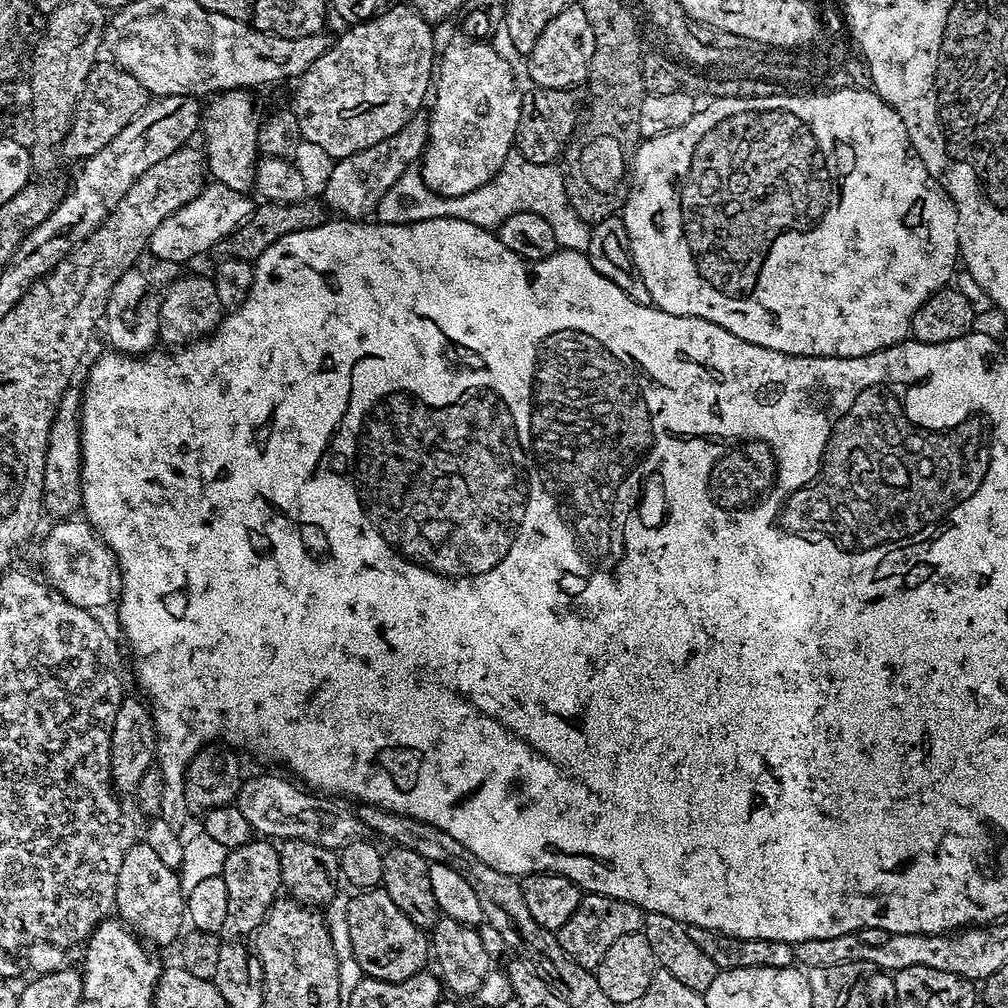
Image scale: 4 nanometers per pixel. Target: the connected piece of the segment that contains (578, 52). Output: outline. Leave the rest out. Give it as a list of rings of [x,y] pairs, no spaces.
[[[573,6],[562,10],[538,38],[534,50],[527,57],[531,83],[538,88],[571,88],[587,81],[590,58],[594,54],[594,30],[583,7]]]

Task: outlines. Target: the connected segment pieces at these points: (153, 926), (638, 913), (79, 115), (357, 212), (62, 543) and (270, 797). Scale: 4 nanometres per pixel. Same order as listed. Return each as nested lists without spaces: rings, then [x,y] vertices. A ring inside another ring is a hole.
[[[137,842],[122,858],[122,870],[118,870],[115,915],[123,920],[141,940],[149,945],[175,945],[186,924],[186,892],[180,889],[177,869],[166,866],[150,846]]]
[[[584,894],[578,902],[578,910],[574,910],[570,918],[566,918],[564,925],[556,933],[556,940],[565,954],[574,962],[578,962],[578,966],[594,970],[598,962],[602,962],[602,954],[610,950],[610,945],[618,942],[622,934],[641,931],[643,923],[644,912],[637,904],[609,896]]]
[[[97,62],[86,78],[85,88],[81,92],[79,104],[71,118],[68,135],[63,142],[63,151],[72,156],[87,158],[98,154],[124,127],[150,103],[150,93],[119,64],[115,62]]]
[[[424,114],[411,116],[390,138],[382,138],[374,146],[366,146],[366,150],[358,150],[349,156],[341,156],[335,161],[332,173],[324,184],[322,200],[329,209],[332,208],[337,217],[345,220],[364,220],[376,211],[378,202],[411,164],[417,163],[428,146],[429,117]]]
[[[83,518],[61,519],[53,523],[54,526],[44,536],[44,545],[40,548],[40,560],[44,563],[43,579],[47,581],[50,588],[62,600],[69,600],[74,606],[97,610],[104,608],[108,603],[113,603],[118,592],[118,569],[116,566],[116,555],[104,545],[104,540],[100,537],[92,525]]]
[[[256,776],[253,780],[245,779],[241,783],[235,806],[238,810],[242,810],[246,822],[250,822],[253,833],[264,838],[275,838],[280,842],[309,840],[333,850],[339,849],[349,835],[347,832],[352,827],[357,827],[358,821],[355,815],[340,816],[339,810],[331,804],[333,803],[331,799],[313,794],[297,786],[291,779],[288,780],[283,780],[280,776]]]

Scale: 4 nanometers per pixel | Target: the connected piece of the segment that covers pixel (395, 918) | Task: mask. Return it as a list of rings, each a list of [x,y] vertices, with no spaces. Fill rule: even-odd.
[[[383,887],[360,890],[350,899],[346,910],[346,921],[350,930],[350,945],[353,947],[354,958],[357,959],[358,966],[361,967],[365,977],[381,980],[382,982],[402,982],[414,974],[425,971],[430,960],[430,940],[427,935],[398,906],[394,906],[394,901],[390,894],[384,892]]]

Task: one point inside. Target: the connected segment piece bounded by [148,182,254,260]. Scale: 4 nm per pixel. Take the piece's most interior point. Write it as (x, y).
(215, 212)

